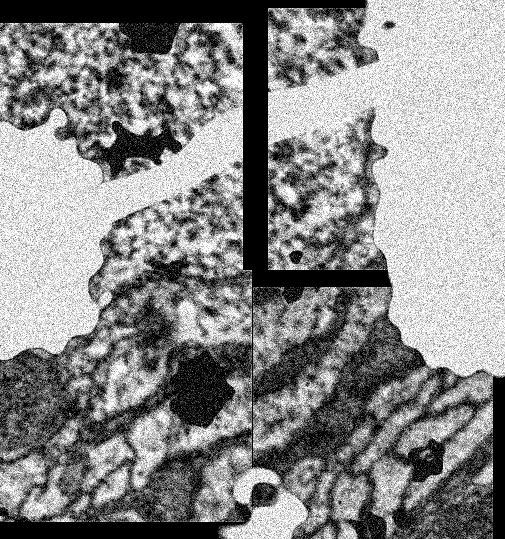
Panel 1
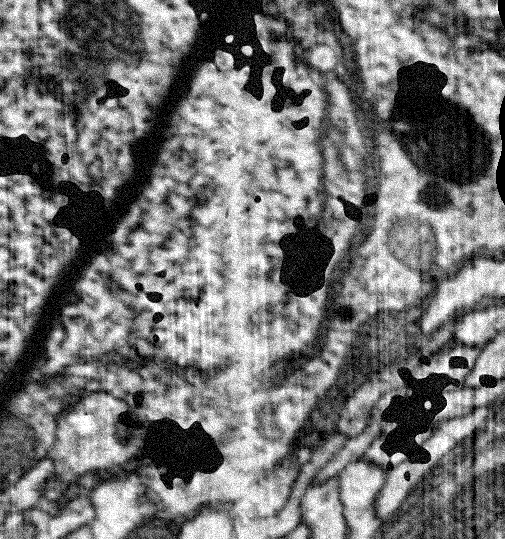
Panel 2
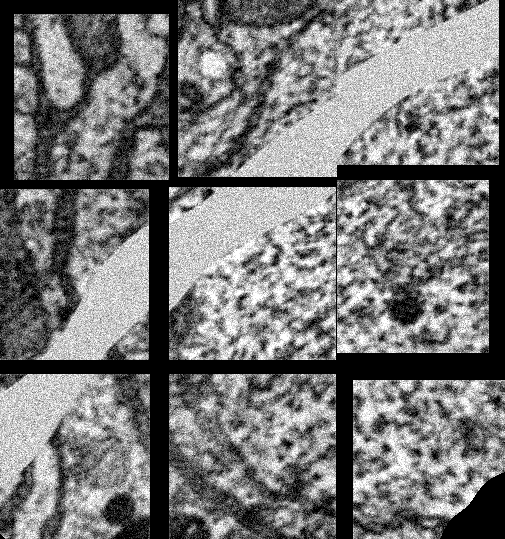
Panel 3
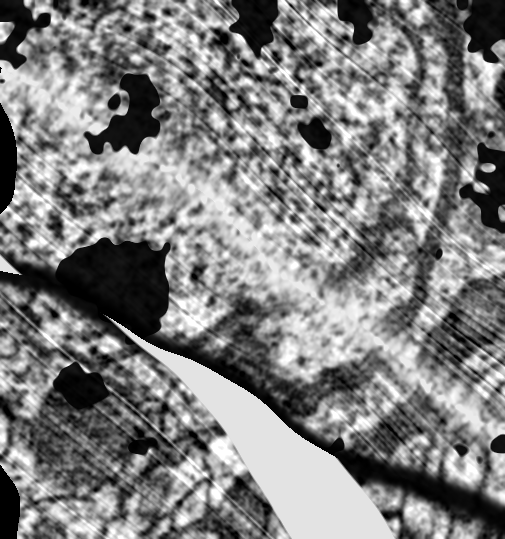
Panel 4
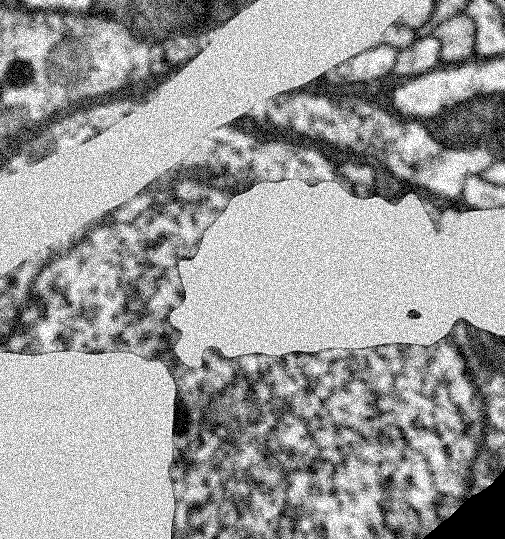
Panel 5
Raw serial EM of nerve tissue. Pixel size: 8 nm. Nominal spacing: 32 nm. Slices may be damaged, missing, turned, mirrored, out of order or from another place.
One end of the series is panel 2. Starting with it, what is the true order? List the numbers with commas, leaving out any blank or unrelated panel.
2, 3, 5, 1, 4

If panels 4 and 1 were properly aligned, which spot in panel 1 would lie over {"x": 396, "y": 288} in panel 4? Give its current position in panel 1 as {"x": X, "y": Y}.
{"x": 312, "y": 311}

